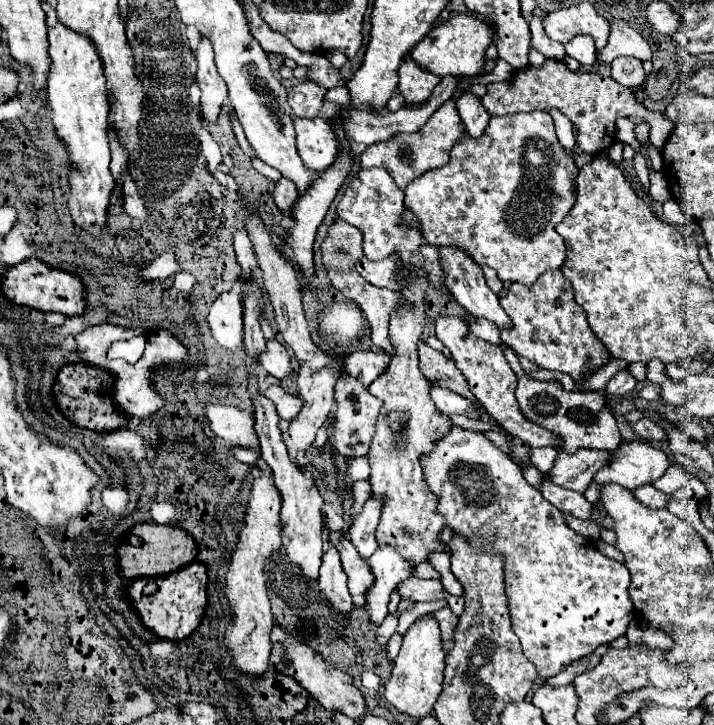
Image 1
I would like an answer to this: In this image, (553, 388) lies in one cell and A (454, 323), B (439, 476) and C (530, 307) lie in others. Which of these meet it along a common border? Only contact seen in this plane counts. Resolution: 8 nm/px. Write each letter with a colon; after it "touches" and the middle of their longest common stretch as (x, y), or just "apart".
A: touches (519, 404)
B: apart
C: touches (512, 350)

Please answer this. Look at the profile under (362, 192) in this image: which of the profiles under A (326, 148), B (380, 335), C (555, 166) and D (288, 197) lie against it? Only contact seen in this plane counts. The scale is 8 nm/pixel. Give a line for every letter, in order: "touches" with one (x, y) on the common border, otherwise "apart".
A: apart
B: touches (357, 229)
C: touches (422, 234)
D: apart

